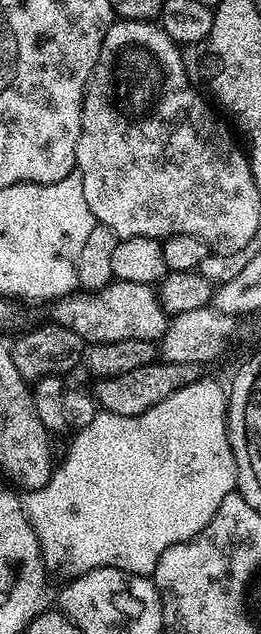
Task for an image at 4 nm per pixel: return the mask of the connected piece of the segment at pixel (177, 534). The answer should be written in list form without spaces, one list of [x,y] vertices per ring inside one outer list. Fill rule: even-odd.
[[[198,378],[191,384],[186,384],[176,390],[170,397],[164,398],[158,405],[152,406],[139,416],[121,416],[115,412],[95,411],[95,416],[75,434],[66,448],[66,453],[57,461],[54,473],[48,482],[39,488],[31,488],[21,493],[22,510],[38,540],[46,540],[46,548],[50,548],[50,540],[54,544],[62,544],[62,552],[70,552],[70,560],[78,564],[78,568],[119,568],[137,576],[153,577],[156,566],[160,562],[160,554],[177,544],[185,544],[187,540],[200,534],[208,522],[216,514],[216,510],[224,502],[229,492],[236,488],[236,469],[234,466],[234,452],[230,449],[230,436],[226,433],[226,406],[228,392],[214,380]],[[154,540],[166,540],[162,548],[154,544]]]

